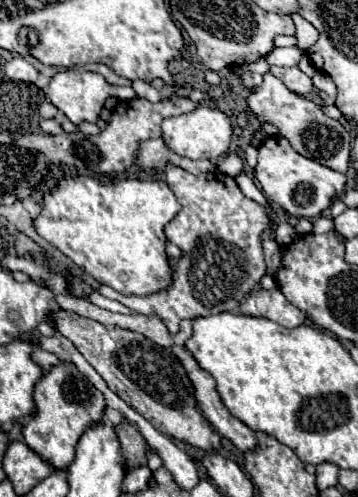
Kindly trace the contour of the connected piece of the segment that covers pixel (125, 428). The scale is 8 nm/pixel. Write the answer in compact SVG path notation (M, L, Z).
M123 420L117 426L117 434L119 434L119 442L123 448L123 456L125 456L125 466L127 464L145 464L145 450L147 444L141 438L141 434L137 432L137 428L133 424L129 424L127 420Z

